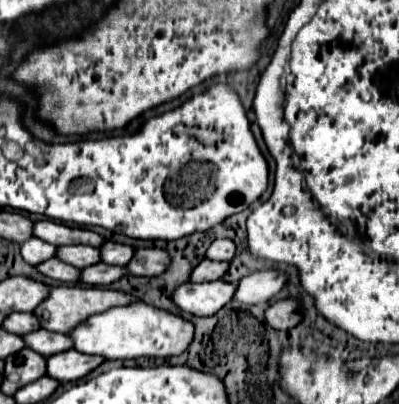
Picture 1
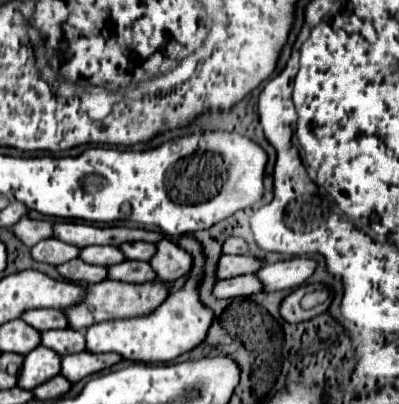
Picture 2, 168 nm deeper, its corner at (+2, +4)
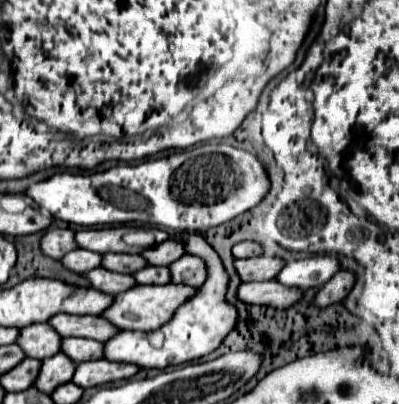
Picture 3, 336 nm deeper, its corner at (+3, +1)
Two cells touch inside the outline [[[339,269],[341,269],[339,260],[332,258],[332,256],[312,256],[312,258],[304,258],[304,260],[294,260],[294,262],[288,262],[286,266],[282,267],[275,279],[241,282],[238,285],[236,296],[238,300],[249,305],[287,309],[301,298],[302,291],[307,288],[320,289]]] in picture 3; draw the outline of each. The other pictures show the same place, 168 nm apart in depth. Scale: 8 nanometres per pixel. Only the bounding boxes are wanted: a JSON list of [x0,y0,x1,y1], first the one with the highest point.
[[275,256,339,291],[236,279,302,309]]

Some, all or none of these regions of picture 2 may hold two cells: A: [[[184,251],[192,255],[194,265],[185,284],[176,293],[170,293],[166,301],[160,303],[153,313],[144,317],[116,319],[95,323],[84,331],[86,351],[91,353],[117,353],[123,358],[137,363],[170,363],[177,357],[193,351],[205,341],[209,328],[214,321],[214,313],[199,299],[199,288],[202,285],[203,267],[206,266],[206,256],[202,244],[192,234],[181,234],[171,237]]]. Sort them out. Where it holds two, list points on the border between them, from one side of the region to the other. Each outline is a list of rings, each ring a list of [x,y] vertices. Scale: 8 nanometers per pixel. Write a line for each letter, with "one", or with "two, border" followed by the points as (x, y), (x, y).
A: one

